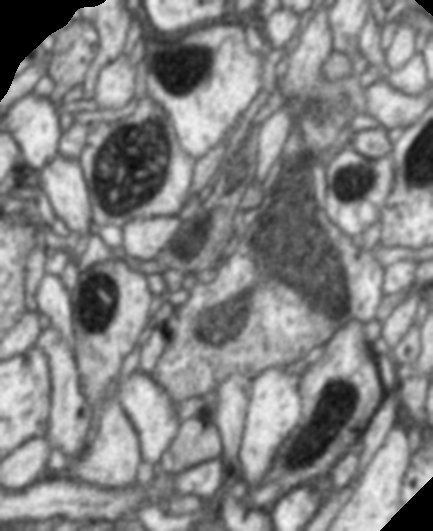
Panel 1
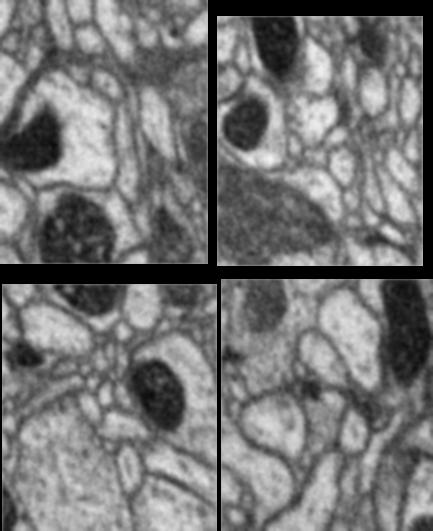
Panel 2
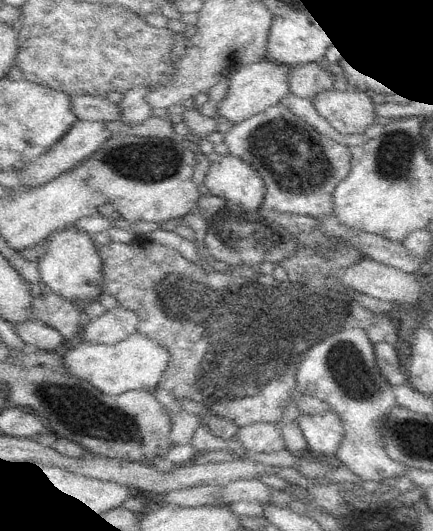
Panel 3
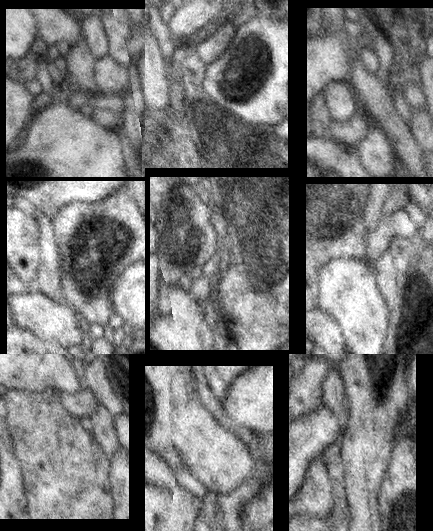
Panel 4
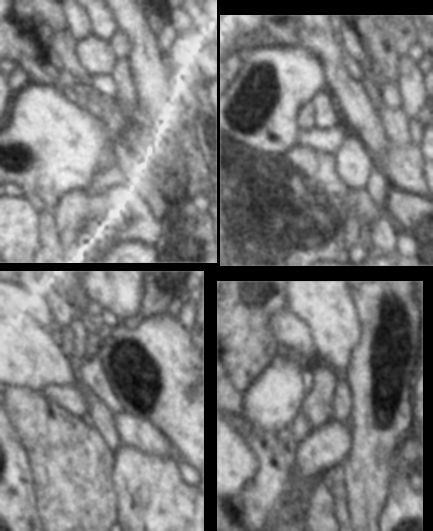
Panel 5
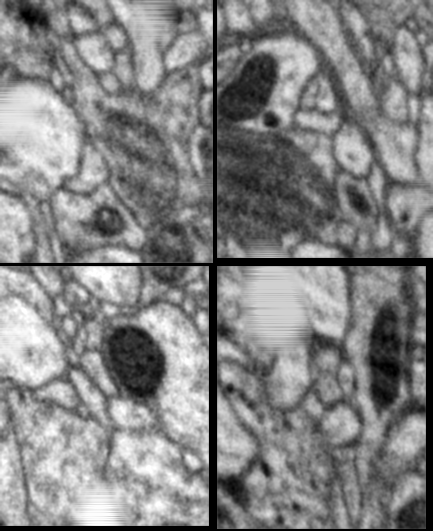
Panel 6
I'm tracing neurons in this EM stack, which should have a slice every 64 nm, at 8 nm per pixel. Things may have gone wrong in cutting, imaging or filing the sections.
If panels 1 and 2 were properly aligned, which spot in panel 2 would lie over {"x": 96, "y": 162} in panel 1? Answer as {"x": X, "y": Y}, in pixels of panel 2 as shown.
{"x": 60, "y": 290}

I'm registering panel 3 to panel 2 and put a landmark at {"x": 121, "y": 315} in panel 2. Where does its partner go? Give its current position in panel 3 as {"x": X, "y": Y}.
{"x": 229, "y": 161}

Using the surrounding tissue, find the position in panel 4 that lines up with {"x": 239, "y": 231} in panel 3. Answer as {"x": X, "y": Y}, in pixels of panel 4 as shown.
{"x": 184, "y": 235}

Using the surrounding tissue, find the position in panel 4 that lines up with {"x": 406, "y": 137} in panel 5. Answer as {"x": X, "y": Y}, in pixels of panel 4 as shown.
{"x": 427, "y": 130}

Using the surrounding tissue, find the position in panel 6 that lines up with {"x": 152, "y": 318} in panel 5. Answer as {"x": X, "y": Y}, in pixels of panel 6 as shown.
{"x": 155, "y": 306}

